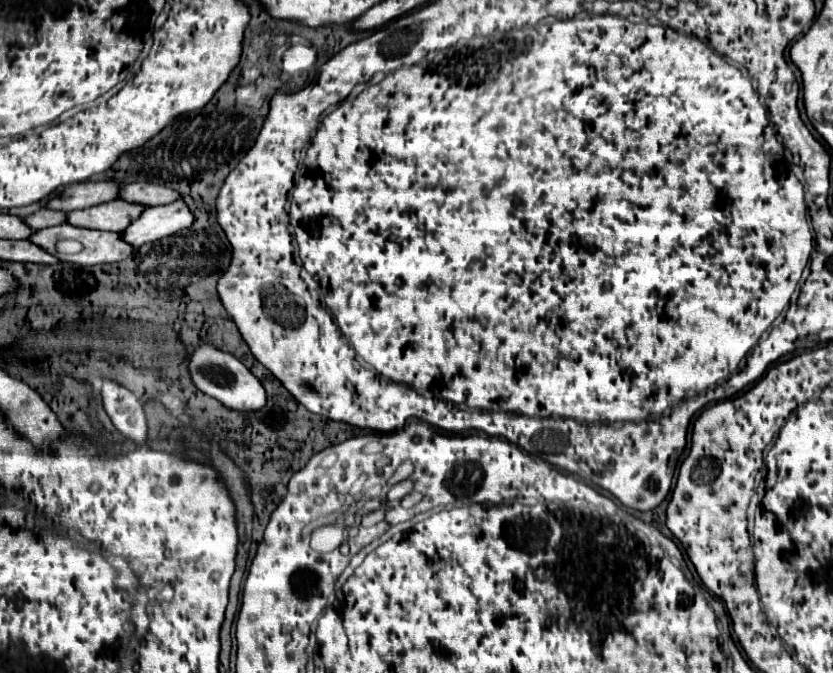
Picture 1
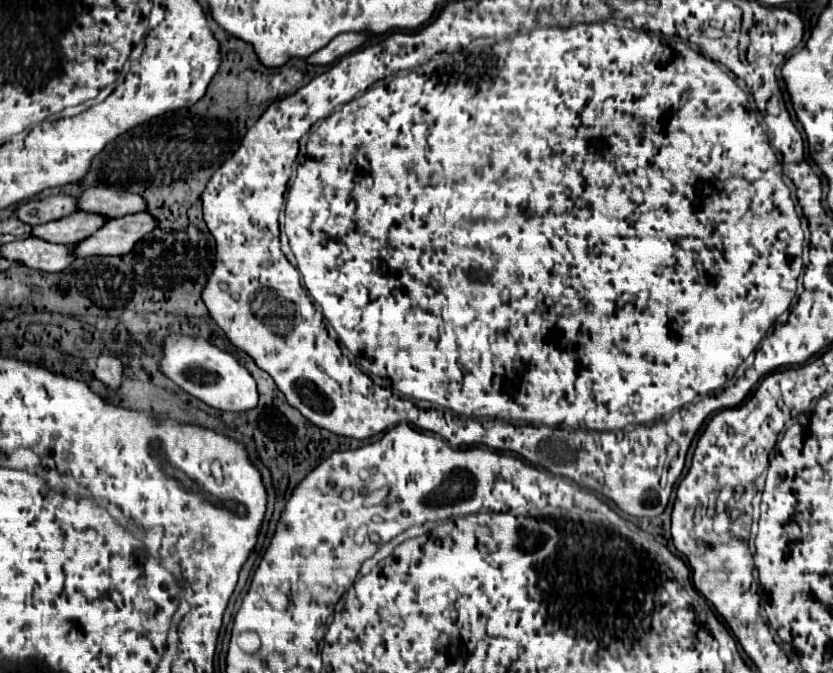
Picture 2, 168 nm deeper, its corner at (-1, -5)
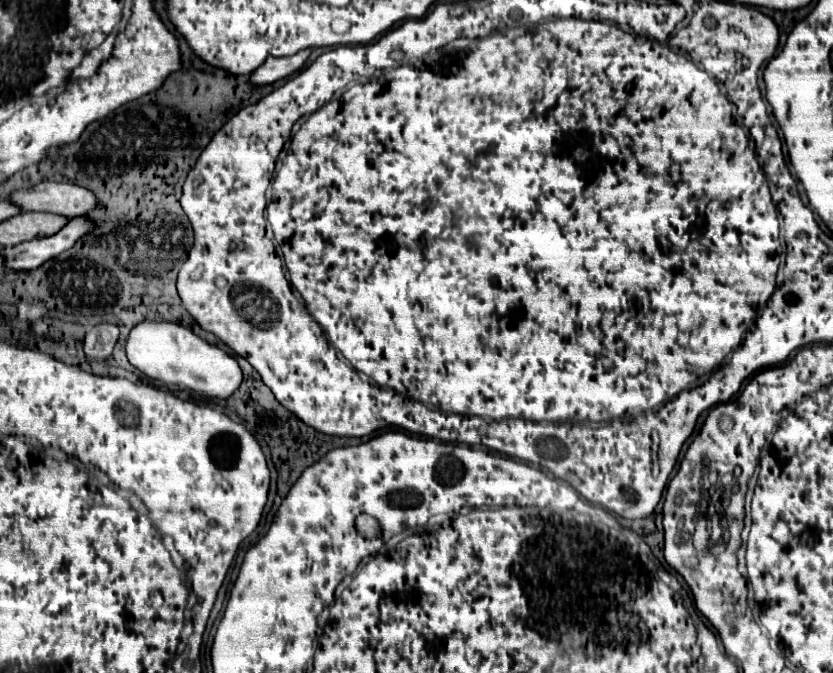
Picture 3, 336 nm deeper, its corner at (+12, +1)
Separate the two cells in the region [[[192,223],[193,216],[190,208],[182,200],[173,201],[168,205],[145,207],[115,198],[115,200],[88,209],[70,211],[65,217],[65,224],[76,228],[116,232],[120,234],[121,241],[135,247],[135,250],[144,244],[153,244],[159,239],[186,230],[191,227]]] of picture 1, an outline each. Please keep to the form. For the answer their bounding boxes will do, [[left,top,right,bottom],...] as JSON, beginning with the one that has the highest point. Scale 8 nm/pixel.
[[65,198,144,234],[119,200,192,250]]

